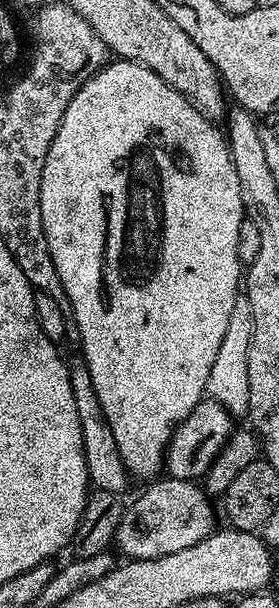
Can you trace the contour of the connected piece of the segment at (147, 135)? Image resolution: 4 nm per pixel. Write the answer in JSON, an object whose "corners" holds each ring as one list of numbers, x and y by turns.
{"corners":[[113,59,90,81,85,81,71,99,43,167,39,191,43,235,47,239,55,271,59,271,63,291,67,291,67,299,71,299,71,321,79,327,76,340,81,344,79,353,85,358,87,371,91,371,91,387,95,387,95,395,99,395,103,415,107,415,111,435,115,435,115,447,119,447,125,469,133,479,153,479,164,470,165,449,173,438,173,432,206,396,207,375,211,375,211,363,215,363,215,354,223,344,223,335,231,319,231,307,235,307,243,281,243,266,239,259,239,223,246,220,247,214,226,134,217,128,183,94,172,89,146,65,128,59]]}

